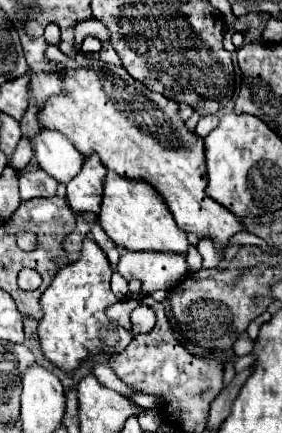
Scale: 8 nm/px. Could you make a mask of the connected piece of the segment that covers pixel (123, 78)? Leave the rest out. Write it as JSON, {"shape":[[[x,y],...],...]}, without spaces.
{"shape":[[[98,62],[98,68],[94,64],[92,68],[66,70],[64,88],[66,90],[60,96],[52,96],[44,110],[40,110],[38,114],[38,120],[46,128],[62,132],[84,156],[98,154],[108,170],[114,170],[116,174],[134,182],[148,182],[164,198],[164,204],[184,232],[192,232],[198,238],[210,238],[218,250],[226,250],[230,246],[230,238],[244,230],[244,224],[238,216],[224,210],[224,206],[206,196],[204,190],[208,184],[208,176],[204,138],[184,126],[184,120],[178,114],[176,100],[166,98],[164,94],[150,92],[144,84],[136,82],[122,66],[110,66],[102,62]]]}

